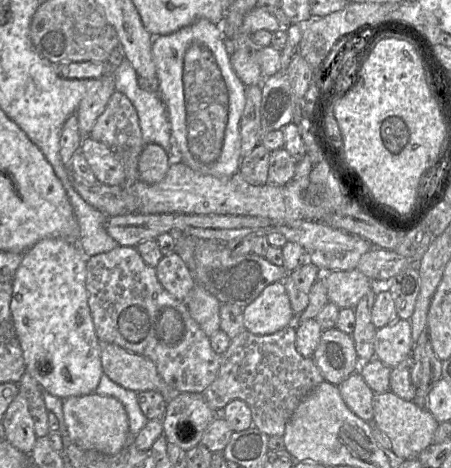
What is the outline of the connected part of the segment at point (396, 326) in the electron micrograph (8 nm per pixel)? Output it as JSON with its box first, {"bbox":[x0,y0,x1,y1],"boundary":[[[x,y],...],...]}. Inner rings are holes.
{"bbox":[374,318,412,368],"boundary":[[[397,318],[378,328],[375,332],[374,349],[375,357],[390,368],[409,357],[412,349],[410,321]]]}

